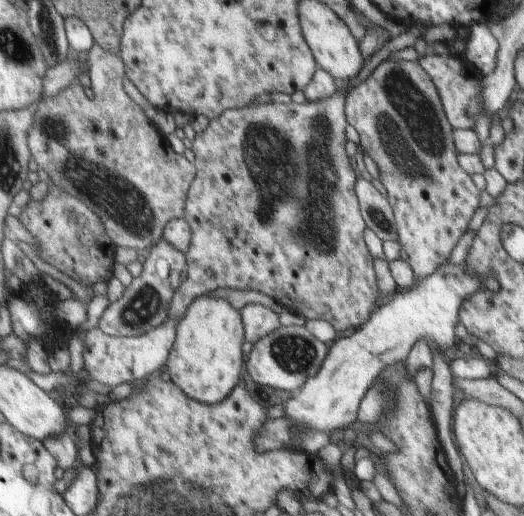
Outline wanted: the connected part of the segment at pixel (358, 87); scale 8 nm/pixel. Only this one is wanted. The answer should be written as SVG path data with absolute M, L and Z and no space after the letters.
M385 60L371 70L362 82L350 85L344 116L357 135L361 151L374 162L379 171L379 182L385 189L386 200L393 214L397 244L407 255L406 261L414 278L429 276L441 264L450 260L449 254L465 232L469 218L475 214L479 192L461 166L457 166L451 142L451 126L443 116L443 106L431 78L417 62Z

